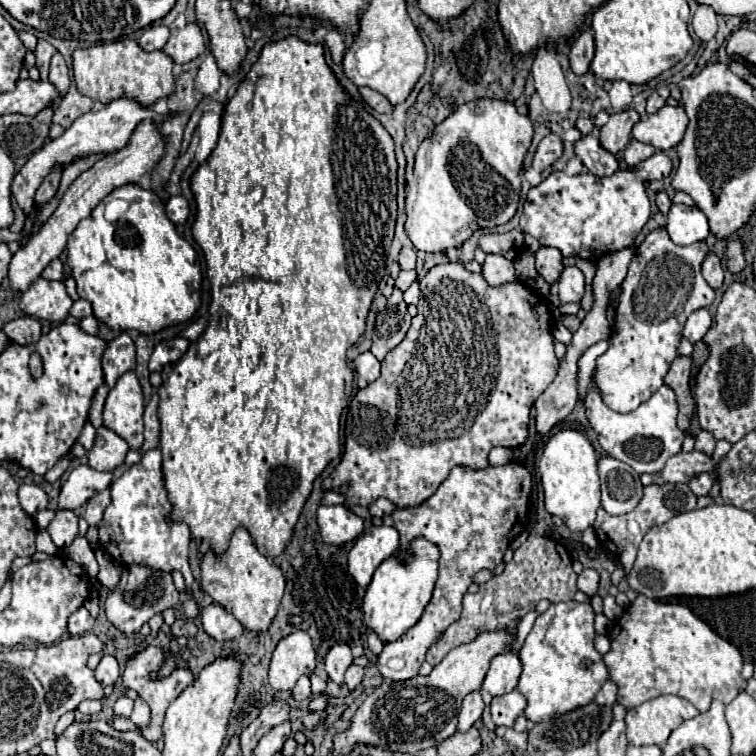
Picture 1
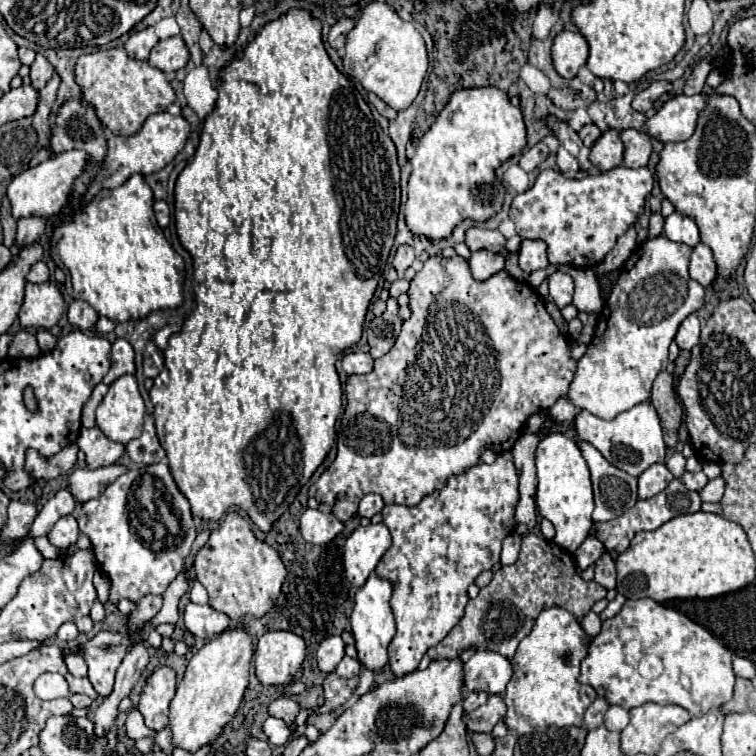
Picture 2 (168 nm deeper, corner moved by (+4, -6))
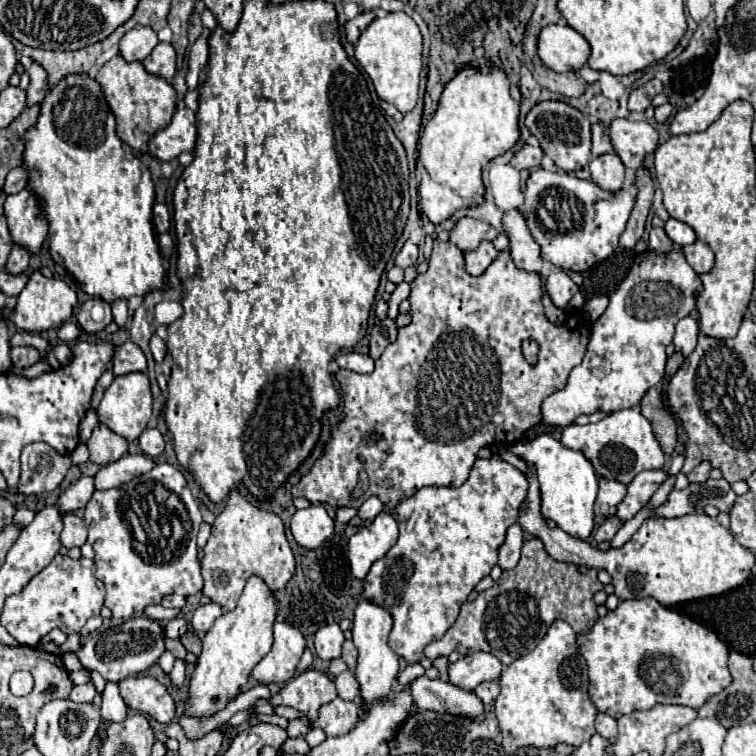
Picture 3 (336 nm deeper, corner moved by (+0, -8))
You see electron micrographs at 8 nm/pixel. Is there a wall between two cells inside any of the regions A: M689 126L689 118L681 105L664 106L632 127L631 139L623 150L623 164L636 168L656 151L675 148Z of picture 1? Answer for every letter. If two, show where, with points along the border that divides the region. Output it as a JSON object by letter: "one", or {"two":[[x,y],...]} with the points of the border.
{"A":{"two":[[631,139],[649,143],[657,150]]}}

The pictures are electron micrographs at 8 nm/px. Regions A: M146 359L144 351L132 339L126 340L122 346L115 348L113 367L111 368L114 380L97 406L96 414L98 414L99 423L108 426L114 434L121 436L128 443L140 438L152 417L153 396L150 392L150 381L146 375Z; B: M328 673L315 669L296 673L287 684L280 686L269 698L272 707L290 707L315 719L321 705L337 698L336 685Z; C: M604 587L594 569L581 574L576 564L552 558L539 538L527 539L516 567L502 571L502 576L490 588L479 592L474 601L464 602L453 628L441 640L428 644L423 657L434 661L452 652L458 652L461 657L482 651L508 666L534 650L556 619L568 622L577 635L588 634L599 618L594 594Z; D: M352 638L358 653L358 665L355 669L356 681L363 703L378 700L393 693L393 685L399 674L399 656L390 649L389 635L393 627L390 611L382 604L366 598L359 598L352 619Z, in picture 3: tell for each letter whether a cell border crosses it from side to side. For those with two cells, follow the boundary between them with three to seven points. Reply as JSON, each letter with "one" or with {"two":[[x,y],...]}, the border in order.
{"A":{"two":[[145,373],[143,371],[132,371],[129,374],[114,377]]},"B":"one","C":"one","D":"one"}

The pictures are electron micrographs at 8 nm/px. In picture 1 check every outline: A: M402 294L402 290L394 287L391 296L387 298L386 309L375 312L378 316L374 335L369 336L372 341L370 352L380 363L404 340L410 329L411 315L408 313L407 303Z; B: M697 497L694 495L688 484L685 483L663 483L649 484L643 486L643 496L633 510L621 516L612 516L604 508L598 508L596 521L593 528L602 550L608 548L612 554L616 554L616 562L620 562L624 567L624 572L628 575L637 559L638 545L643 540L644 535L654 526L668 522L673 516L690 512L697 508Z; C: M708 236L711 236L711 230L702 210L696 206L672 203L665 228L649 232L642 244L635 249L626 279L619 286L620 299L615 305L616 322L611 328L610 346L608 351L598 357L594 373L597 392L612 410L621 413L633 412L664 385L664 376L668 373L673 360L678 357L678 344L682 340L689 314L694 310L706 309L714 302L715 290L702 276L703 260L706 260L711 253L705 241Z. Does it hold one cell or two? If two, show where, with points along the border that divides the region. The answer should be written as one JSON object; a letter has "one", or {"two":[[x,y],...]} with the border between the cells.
{"A":"one","B":"one","C":{"two":[[665,228],[667,234],[675,243],[688,245],[694,241],[704,241]]}}

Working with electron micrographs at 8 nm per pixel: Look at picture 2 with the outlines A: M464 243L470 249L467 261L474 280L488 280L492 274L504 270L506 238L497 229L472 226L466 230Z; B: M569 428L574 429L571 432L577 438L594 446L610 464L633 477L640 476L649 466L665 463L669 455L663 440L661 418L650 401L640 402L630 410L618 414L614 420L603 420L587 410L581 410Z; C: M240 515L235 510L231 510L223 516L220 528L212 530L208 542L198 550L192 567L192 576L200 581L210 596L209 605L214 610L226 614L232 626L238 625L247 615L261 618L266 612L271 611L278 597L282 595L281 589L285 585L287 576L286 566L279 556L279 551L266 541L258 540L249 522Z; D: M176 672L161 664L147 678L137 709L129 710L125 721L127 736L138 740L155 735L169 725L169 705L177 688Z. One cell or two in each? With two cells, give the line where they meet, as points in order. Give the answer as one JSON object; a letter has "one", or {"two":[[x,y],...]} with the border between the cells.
{"A":{"two":[[470,253],[484,248],[501,252],[504,255]]},"B":"one","C":"one","D":{"two":[[136,709],[139,711],[143,721],[155,732]]}}

